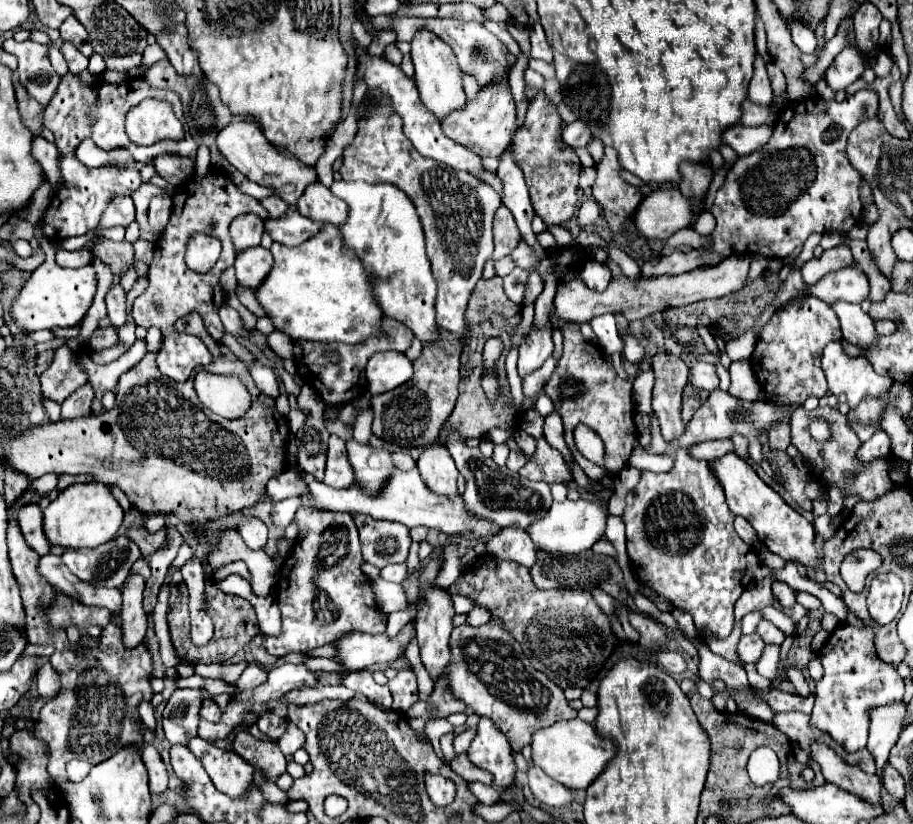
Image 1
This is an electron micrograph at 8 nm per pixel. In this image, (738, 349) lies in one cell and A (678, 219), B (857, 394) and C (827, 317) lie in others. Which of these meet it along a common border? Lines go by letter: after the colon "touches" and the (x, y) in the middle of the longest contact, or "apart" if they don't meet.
A: apart
B: apart
C: touches (753, 349)

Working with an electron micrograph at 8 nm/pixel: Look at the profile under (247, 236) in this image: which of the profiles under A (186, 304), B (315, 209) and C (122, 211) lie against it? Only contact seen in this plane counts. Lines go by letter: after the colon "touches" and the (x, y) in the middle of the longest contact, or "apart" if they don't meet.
A: touches (232, 221)
B: apart
C: apart

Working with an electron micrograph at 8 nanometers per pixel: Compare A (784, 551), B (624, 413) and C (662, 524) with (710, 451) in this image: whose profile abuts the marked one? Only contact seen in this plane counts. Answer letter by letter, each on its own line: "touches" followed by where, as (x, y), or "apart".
A: touches (721, 455)
B: apart
C: touches (696, 459)

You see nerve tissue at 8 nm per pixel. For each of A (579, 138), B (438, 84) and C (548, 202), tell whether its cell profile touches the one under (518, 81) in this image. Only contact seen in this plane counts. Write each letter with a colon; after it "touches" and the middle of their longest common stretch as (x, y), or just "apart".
A: apart
B: apart
C: touches (525, 115)

